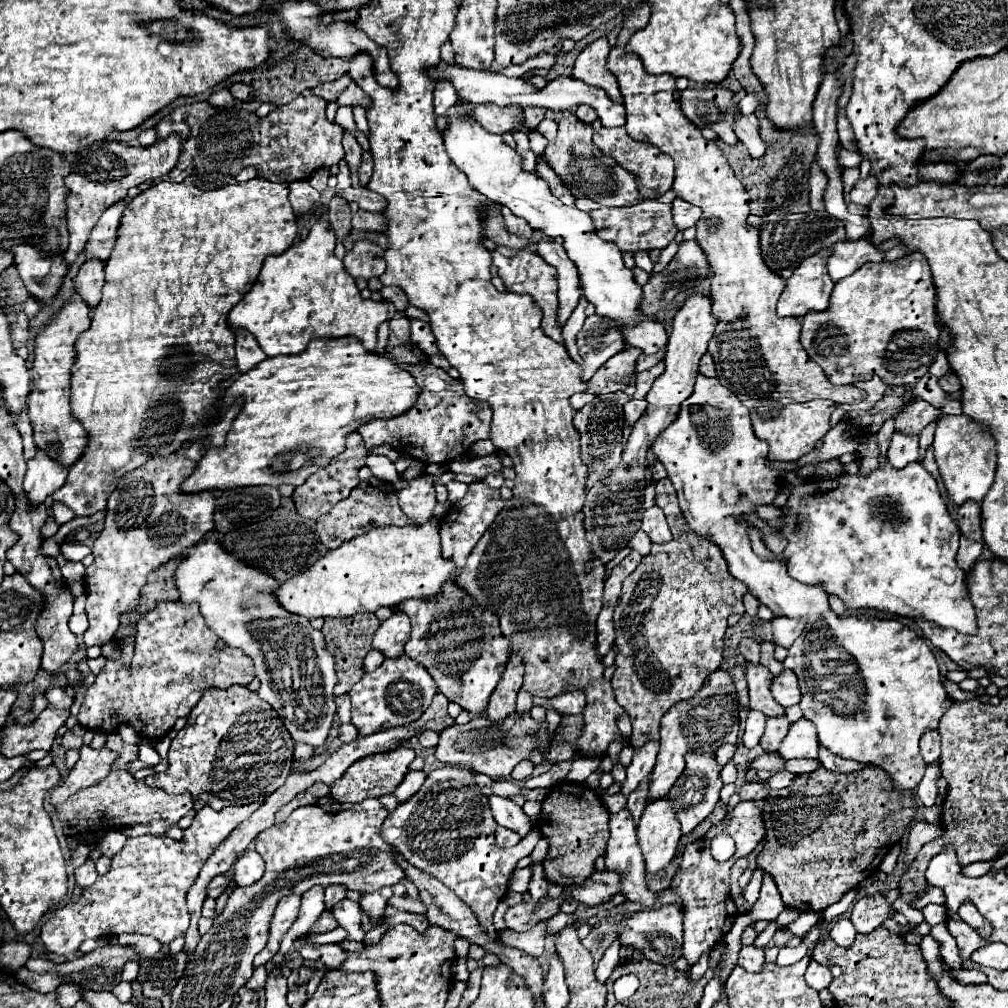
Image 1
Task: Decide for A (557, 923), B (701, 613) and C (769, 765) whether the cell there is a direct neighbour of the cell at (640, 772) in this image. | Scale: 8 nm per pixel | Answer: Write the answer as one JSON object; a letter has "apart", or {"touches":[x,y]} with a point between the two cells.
{"A":"apart","B":{"touches":[646,743]},"C":"apart"}

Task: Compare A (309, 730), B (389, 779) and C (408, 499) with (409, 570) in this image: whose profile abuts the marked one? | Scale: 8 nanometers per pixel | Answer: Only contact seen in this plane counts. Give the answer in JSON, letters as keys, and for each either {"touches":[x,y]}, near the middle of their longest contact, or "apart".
{"A":{"touches":[286,608]},"B":"apart","C":{"touches":[421,524]}}

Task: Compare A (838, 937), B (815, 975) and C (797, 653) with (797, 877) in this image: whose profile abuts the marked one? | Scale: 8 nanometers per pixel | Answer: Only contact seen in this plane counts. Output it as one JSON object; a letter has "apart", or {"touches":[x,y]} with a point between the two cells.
{"A":"apart","B":"apart","C":{"touches":[890,778]}}

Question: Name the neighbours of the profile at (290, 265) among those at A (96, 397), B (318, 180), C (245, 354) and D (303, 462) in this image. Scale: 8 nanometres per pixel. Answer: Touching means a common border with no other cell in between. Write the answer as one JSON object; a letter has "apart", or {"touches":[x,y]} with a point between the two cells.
{"A":{"touches":[252,284]},"B":"apart","C":{"touches":[254,339]},"D":{"touches":[322,338]}}

